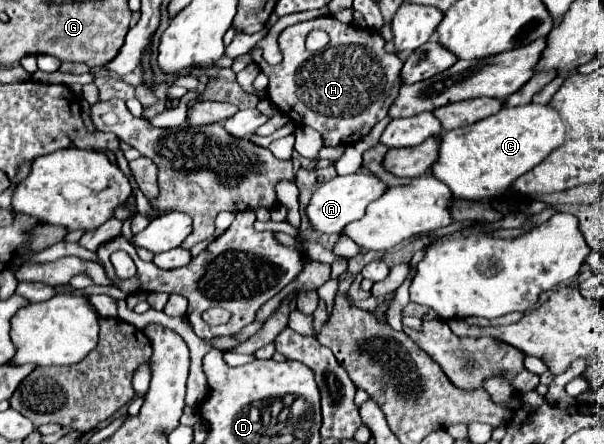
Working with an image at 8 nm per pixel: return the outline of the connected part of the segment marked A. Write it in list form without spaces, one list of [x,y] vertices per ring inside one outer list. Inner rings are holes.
[[[352,173],[352,175],[344,175],[344,177],[334,177],[328,183],[320,185],[320,189],[314,193],[314,197],[310,199],[310,205],[306,207],[306,215],[312,223],[312,227],[320,233],[342,233],[342,229],[360,219],[366,211],[366,207],[376,201],[378,197],[382,197],[386,193],[388,185],[384,181],[380,181],[376,175],[372,173]]]

